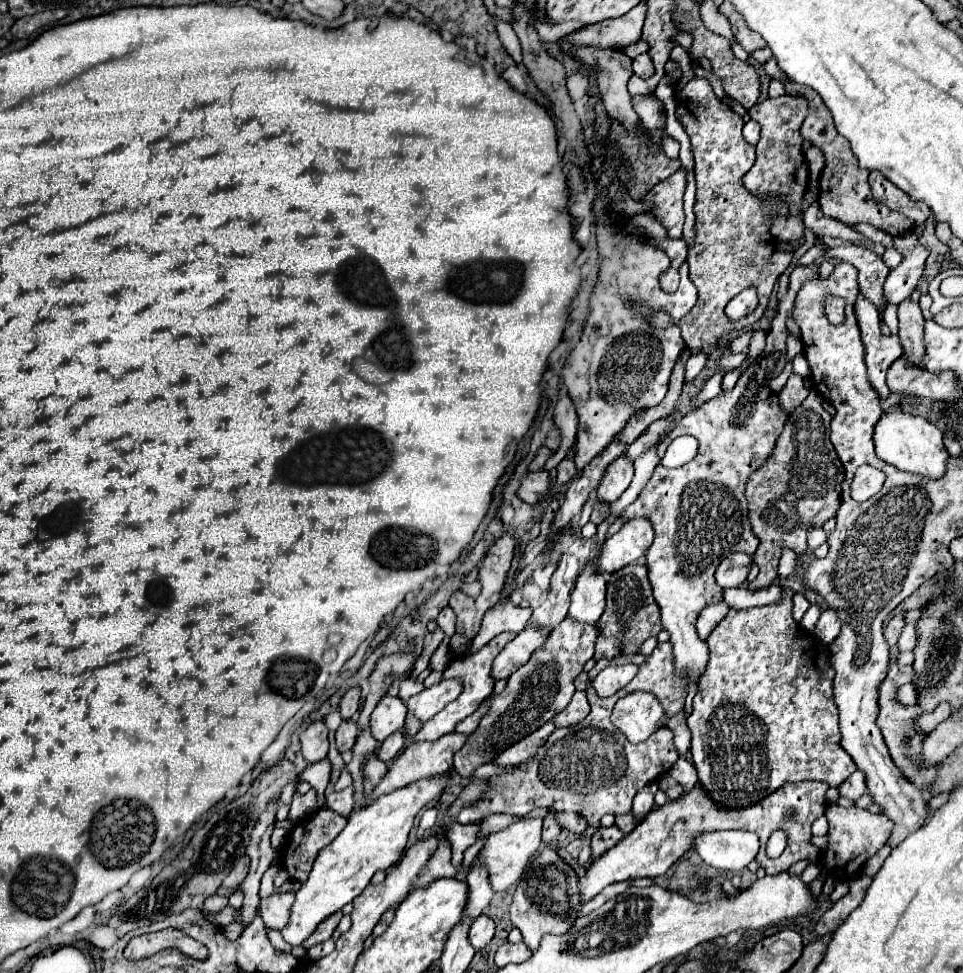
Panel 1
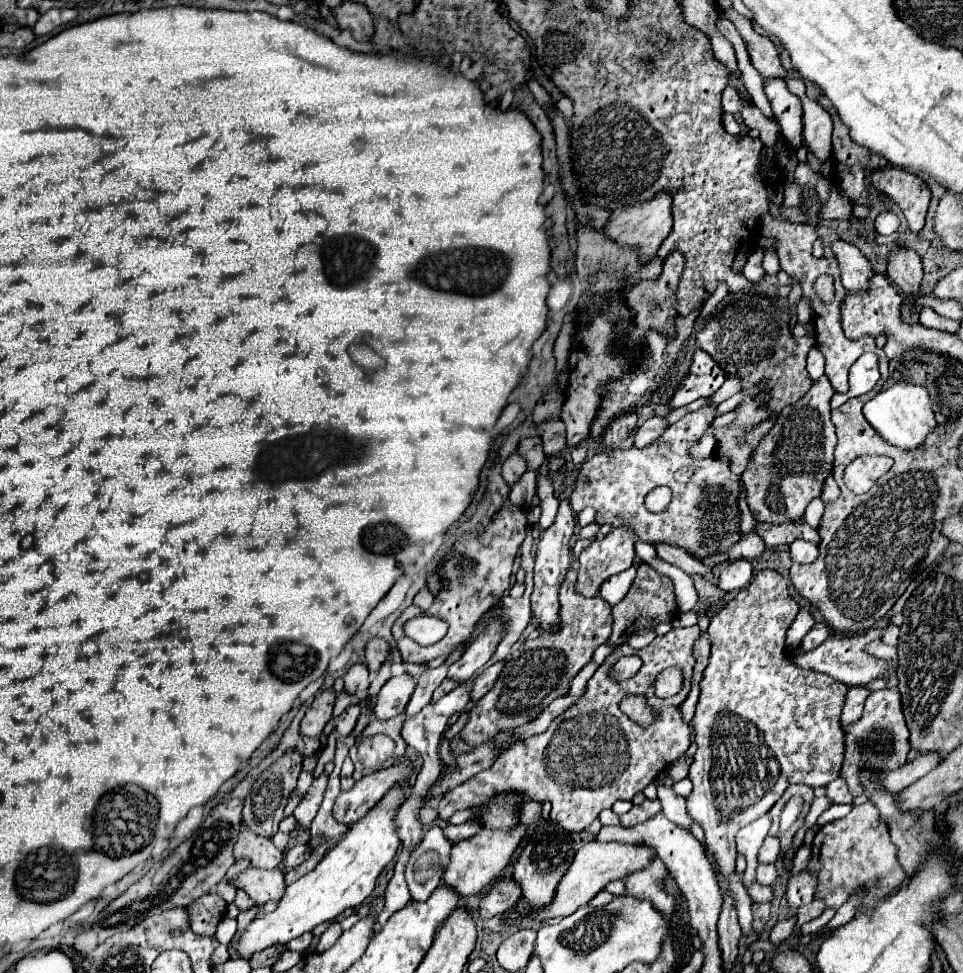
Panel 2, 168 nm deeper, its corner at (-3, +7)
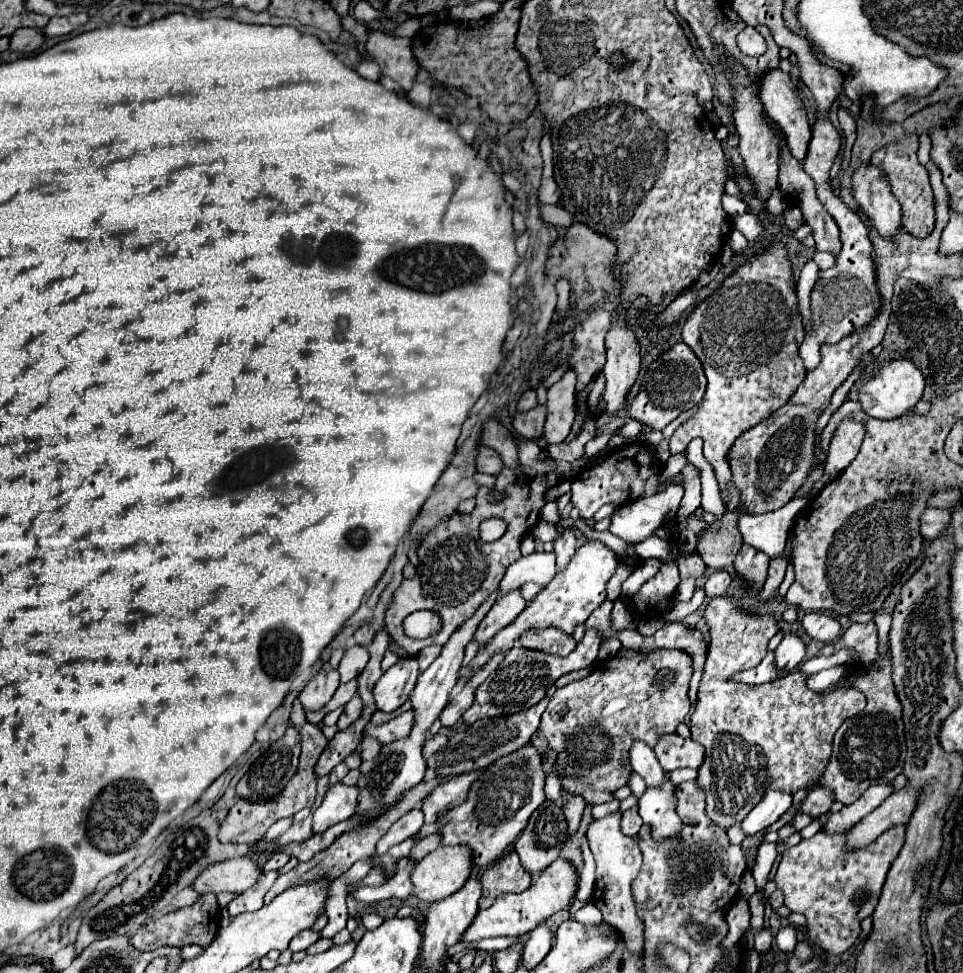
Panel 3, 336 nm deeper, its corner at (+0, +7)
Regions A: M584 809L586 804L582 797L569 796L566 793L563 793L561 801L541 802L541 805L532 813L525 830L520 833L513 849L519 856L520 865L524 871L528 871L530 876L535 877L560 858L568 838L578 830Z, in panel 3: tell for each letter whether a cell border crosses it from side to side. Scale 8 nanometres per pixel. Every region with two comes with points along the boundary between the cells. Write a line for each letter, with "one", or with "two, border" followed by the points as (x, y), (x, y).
A: two, border (561, 801), (567, 824), (567, 832), (570, 835)

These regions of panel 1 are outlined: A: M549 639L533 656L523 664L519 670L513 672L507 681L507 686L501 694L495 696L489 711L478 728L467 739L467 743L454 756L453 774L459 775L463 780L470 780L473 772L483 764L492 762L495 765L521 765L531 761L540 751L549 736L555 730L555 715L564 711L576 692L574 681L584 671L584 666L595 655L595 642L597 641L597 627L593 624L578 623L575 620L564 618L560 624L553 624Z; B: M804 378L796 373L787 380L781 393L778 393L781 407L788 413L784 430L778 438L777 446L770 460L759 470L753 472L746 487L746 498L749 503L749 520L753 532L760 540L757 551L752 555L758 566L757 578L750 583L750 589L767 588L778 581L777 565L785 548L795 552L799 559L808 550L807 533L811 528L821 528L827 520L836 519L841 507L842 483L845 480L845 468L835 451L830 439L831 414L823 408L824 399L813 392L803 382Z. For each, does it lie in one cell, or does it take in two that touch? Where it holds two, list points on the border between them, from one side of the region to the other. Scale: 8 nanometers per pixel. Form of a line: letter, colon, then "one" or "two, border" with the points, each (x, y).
A: two, border (553, 719), (548, 719), (534, 731), (508, 747), (494, 762)
B: two, border (812, 391), (797, 407), (788, 413)

